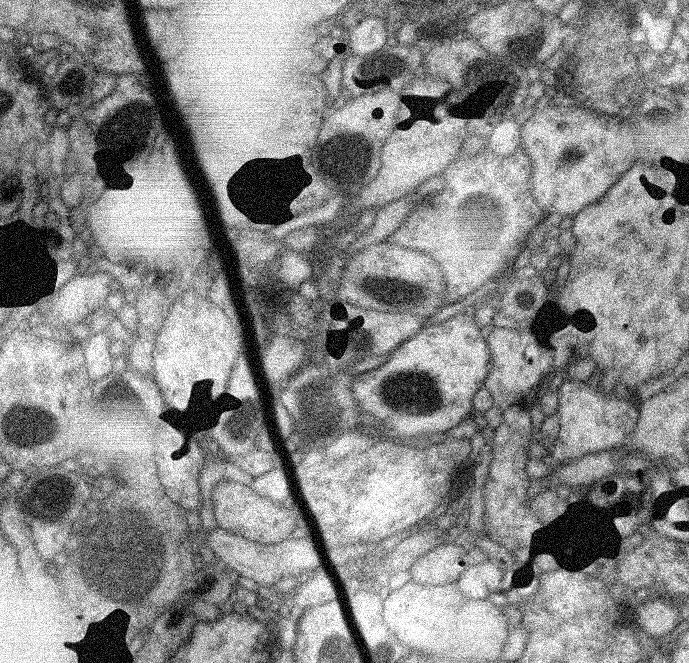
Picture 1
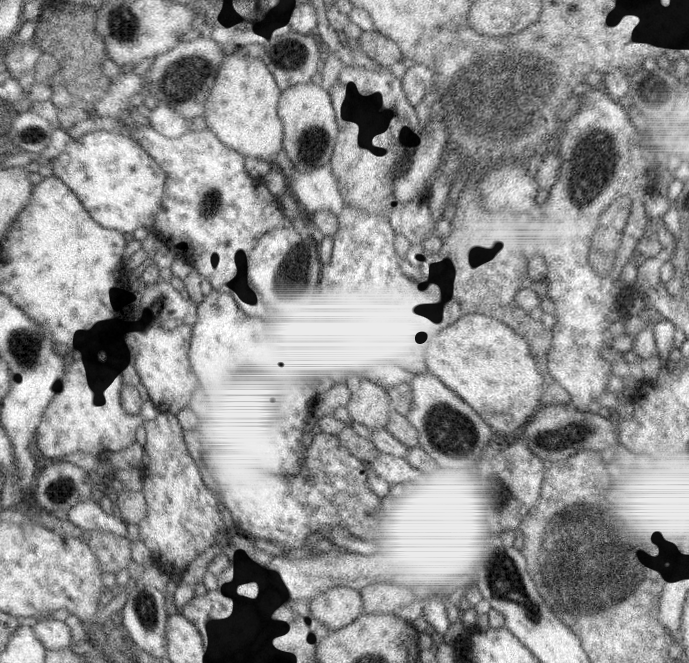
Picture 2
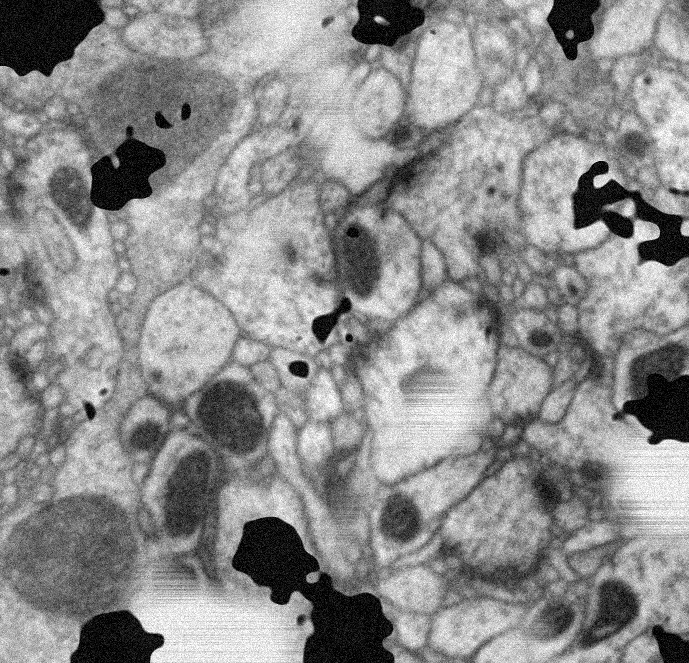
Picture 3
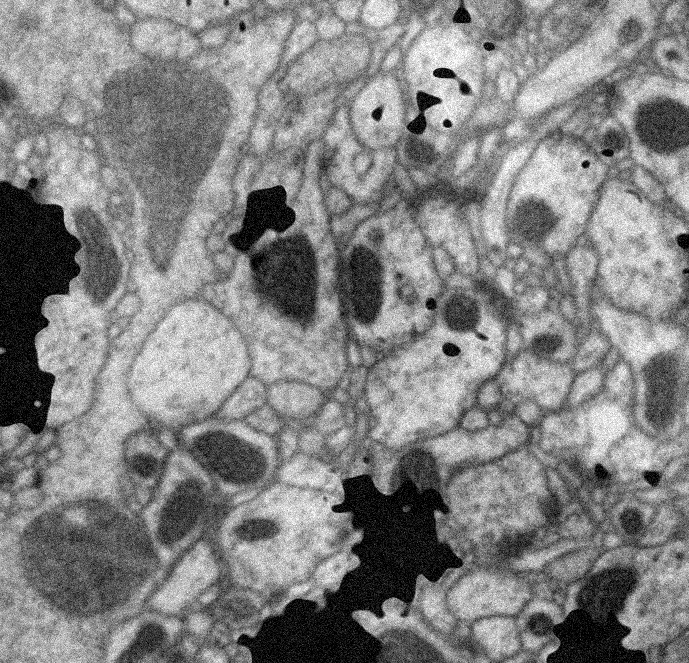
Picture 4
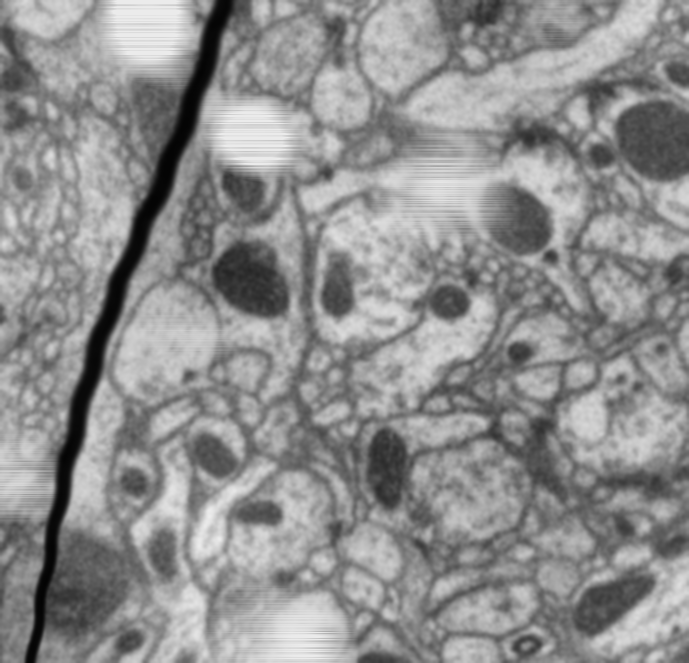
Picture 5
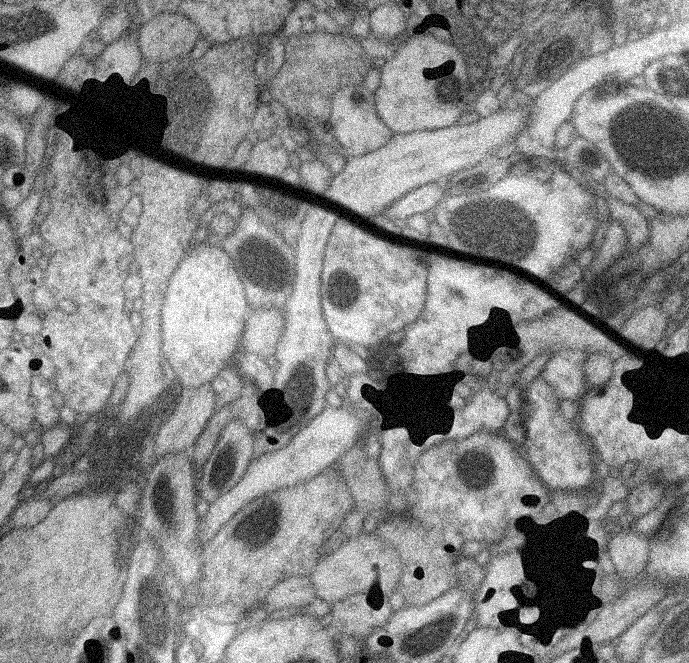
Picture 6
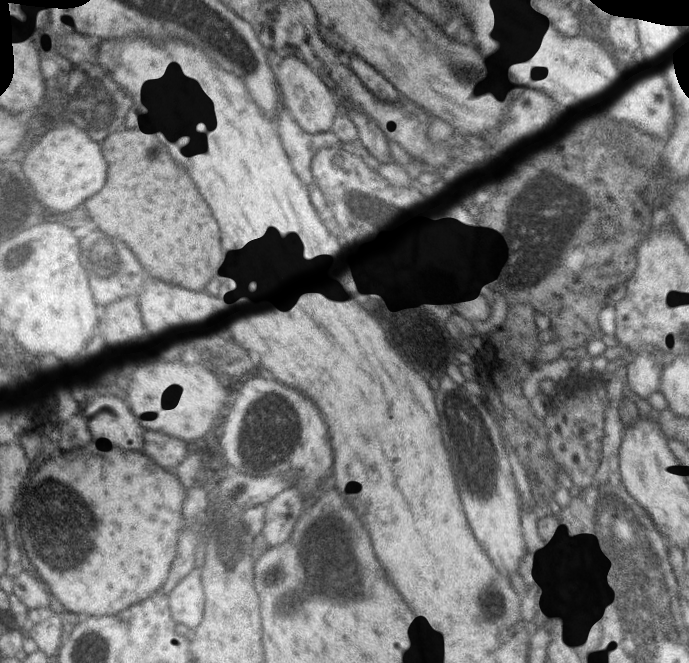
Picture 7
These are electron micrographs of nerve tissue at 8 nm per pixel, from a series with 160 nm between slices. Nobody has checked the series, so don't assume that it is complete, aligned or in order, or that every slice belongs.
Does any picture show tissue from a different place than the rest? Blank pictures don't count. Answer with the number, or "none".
7

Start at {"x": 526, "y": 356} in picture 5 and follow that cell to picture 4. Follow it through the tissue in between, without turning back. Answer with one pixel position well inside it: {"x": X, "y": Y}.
{"x": 550, "y": 336}

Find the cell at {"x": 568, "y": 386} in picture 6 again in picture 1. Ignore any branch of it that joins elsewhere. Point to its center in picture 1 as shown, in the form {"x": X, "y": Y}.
{"x": 518, "y": 364}

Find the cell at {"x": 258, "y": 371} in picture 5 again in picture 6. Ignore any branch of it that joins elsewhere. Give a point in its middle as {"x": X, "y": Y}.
{"x": 262, "y": 327}

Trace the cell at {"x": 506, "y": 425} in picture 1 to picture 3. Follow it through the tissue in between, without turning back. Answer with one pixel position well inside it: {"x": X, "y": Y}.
{"x": 501, "y": 523}

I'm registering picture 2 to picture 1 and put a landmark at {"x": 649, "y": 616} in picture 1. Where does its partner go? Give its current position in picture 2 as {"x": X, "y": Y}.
{"x": 46, "y": 618}

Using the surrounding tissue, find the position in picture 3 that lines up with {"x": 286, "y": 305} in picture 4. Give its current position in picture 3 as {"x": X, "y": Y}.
{"x": 271, "y": 281}

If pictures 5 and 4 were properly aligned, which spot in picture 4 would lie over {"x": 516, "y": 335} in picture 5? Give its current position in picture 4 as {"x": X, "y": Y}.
{"x": 532, "y": 339}

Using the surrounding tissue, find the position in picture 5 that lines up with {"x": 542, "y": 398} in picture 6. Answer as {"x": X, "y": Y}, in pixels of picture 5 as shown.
{"x": 531, "y": 406}

